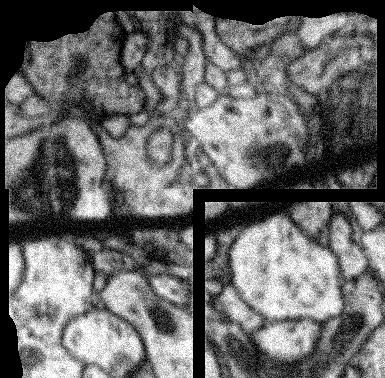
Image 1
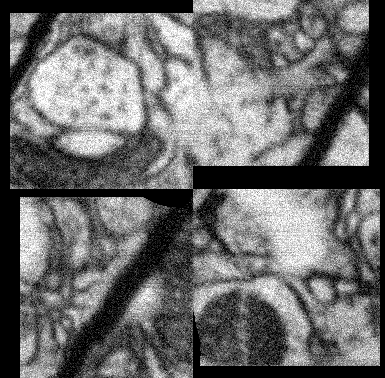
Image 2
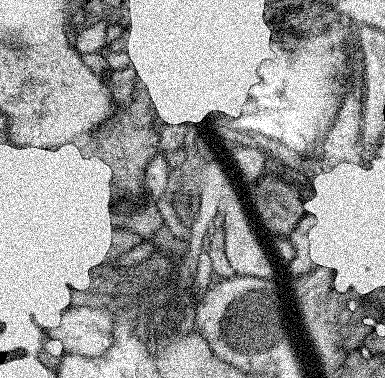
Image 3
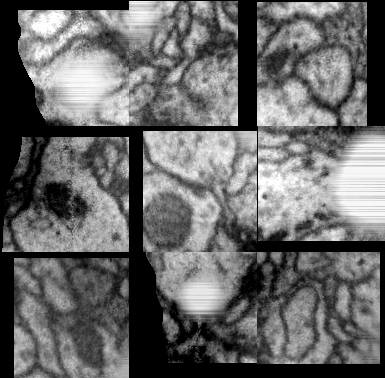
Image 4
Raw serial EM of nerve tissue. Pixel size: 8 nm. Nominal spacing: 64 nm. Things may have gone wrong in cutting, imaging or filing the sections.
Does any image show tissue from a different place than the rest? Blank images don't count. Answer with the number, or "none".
none

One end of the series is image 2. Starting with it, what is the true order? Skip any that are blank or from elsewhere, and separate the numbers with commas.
2, 1, 4, 3

